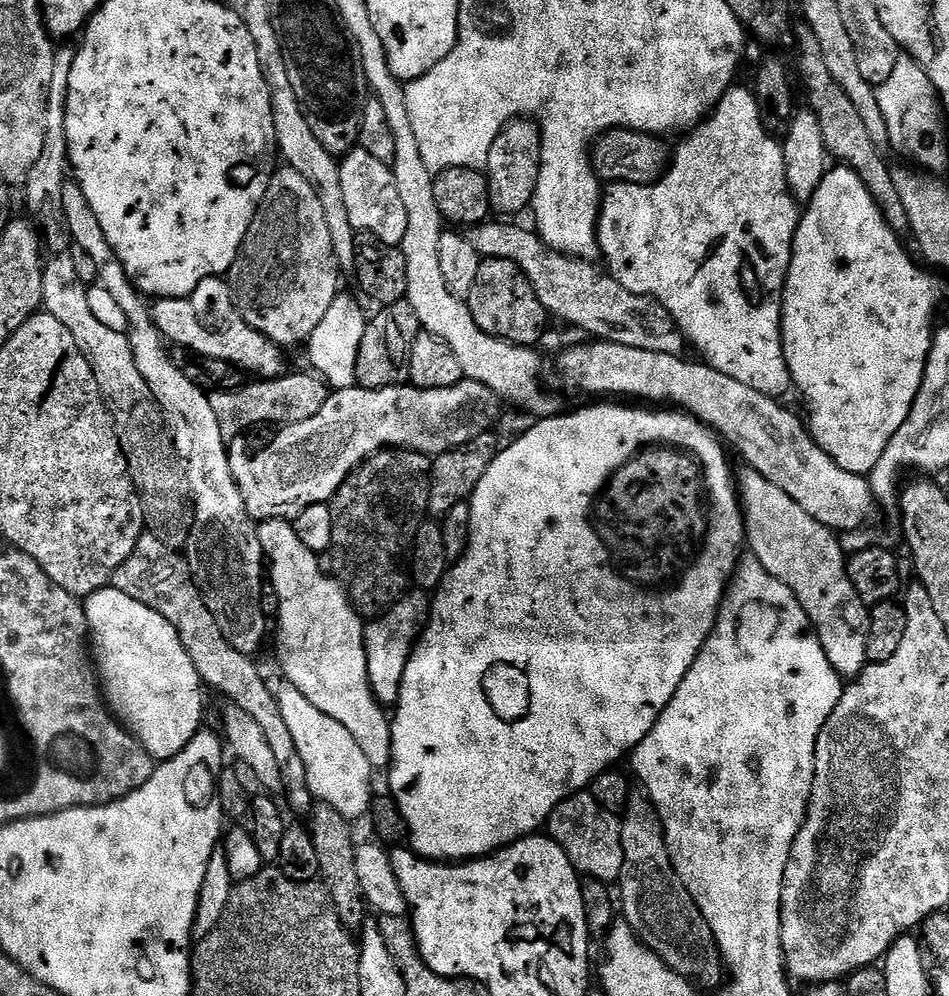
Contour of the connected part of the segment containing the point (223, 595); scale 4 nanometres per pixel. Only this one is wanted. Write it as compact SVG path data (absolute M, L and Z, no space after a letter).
M75 179L64 181L62 207L66 209L66 223L70 226L73 245L86 250L94 266L98 266L99 287L106 289L126 314L126 335L134 363L138 365L138 374L146 378L150 394L154 394L156 404L164 413L176 453L187 467L192 491L192 529L188 535L186 559L192 579L210 614L214 614L214 622L218 622L218 630L222 630L226 642L242 655L255 657L270 624L260 605L260 588L266 583L266 557L260 544L257 521L246 510L242 490L238 490L238 482L234 482L228 461L229 445L222 434L222 426L218 426L214 406L210 406L210 395L174 366L172 353L168 348L164 349L166 341L152 321L145 297L130 282L122 262L118 262L118 254L114 254L114 246L106 242L102 222L98 222L98 214L90 210L90 202L86 202L86 194L82 194Z

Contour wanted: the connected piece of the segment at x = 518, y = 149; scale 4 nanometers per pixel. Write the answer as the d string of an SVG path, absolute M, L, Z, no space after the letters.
M517 118L514 120L509 120L507 124L504 125L504 129L498 134L498 138L494 138L494 146L490 146L490 154L488 155L488 163L486 165L486 175L488 177L488 189L490 190L490 206L492 207L492 212L498 214L501 212L501 217L504 218L516 218L519 212L524 212L533 207L536 198L536 187L538 186L538 170L540 169L540 163L542 162L542 138L540 137L540 126L539 124L533 122L528 118Z

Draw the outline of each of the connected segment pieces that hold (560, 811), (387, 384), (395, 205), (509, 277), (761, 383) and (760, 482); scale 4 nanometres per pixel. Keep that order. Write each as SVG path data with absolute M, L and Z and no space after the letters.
M588 790L563 800L550 814L546 832L554 842L558 842L558 846L562 846L562 850L566 850L570 862L581 877L600 880L606 885L619 881L624 861L620 820L603 809Z
M407 299L399 300L397 304L385 304L377 312L380 313L367 321L361 345L358 347L356 384L362 388L398 388L407 385L412 344L422 331L418 314L414 314L414 306L410 306Z
M355 147L347 156L339 161L342 178L342 198L346 202L346 214L350 214L350 226L357 233L368 232L387 244L399 245L406 238L406 206L402 206L402 197L398 194L398 182L394 182L394 174L389 165L378 162L378 158L366 154L362 147Z
M502 258L481 259L478 266L478 279L470 289L470 298L466 303L472 312L474 322L478 322L483 332L494 338L502 338L511 344L521 344L524 348L539 345L538 342L543 338L544 331L547 330L548 323L550 323L548 311L542 306L542 302L538 302L538 294L534 294L534 286L530 286L526 274L522 274L517 264Z
M739 86L729 88L720 103L716 105L710 118L705 119L699 126L693 127L680 145L675 145L671 165L664 177L657 184L614 184L603 193L600 202L600 217L596 223L596 241L600 244L600 256L607 271L621 284L639 296L647 296L655 303L661 304L674 318L680 327L685 341L700 351L699 359L714 370L727 374L758 390L758 394L766 394L773 398L784 398L793 391L790 366L786 366L784 339L780 329L782 318L782 302L784 301L784 283L792 261L792 243L796 227L800 225L802 215L801 205L793 198L786 182L786 162L781 141L772 136L762 126L762 118L758 114L756 97Z
M745 467L743 471L738 476L738 495L744 510L746 544L750 552L752 548L751 555L762 562L762 566L766 566L766 570L770 570L770 574L774 574L778 582L790 586L802 610L806 610L812 630L822 642L822 650L826 650L826 658L830 658L830 666L834 666L836 673L841 678L859 677L868 664L866 638L870 608L862 602L862 598L858 598L858 590L854 590L850 582L846 553L837 533L810 518L810 514L806 514L806 510L802 510L802 506L798 506L798 502L794 502L790 494L778 490L774 482L766 482L766 478L762 478L762 474L758 474L753 468Z

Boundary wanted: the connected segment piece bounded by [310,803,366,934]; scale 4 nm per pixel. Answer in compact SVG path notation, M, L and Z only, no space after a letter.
M317 803L310 813L310 831L314 850L318 854L319 883L323 884L334 902L334 910L338 910L338 918L349 932L356 934L363 929L366 919L366 905L362 886L358 883L358 874L354 867L354 854L357 841L352 840L353 825L334 806Z

